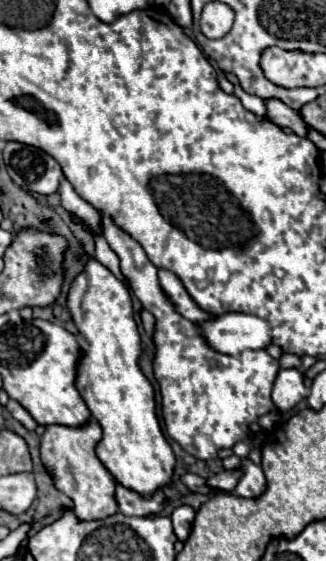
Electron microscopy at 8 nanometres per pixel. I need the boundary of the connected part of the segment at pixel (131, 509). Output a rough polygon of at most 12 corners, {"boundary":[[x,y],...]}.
{"boundary":[[115,484],[119,512],[147,516],[163,510],[163,490],[151,498]]}

